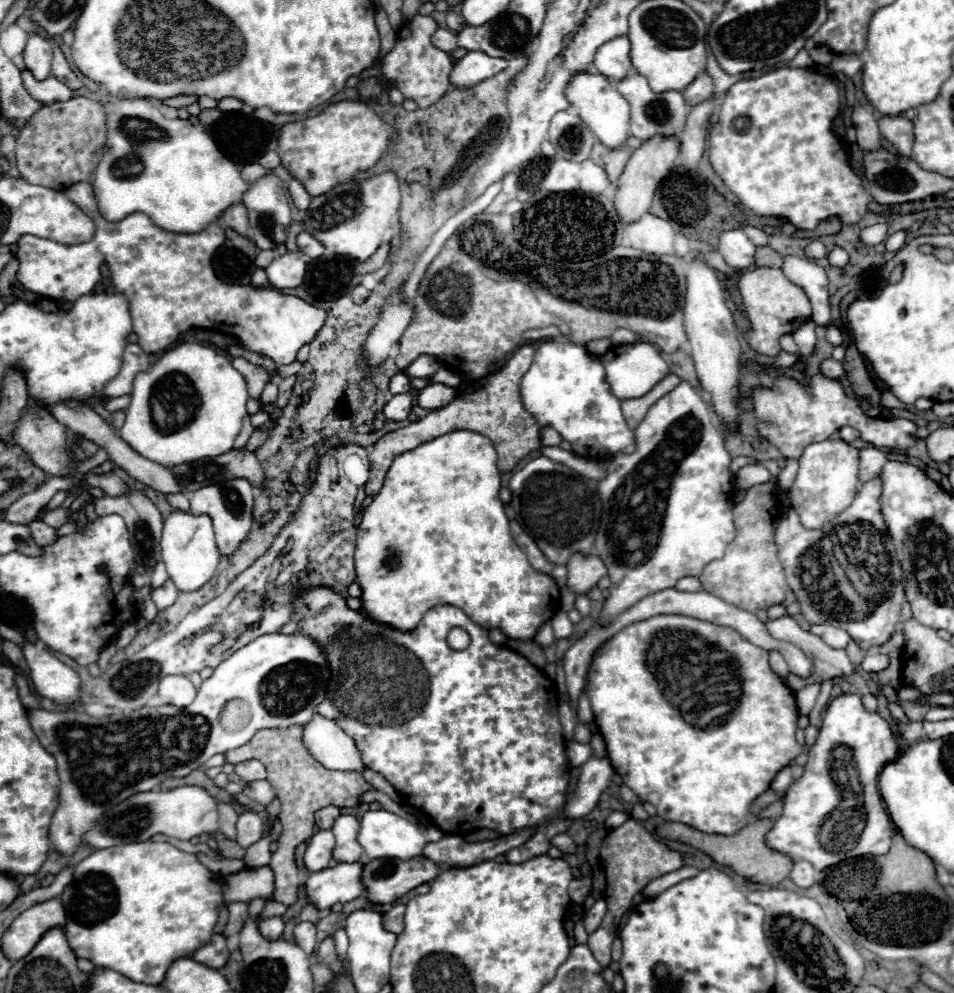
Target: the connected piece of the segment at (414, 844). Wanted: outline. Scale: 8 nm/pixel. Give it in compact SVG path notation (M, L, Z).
M376 810L376 812L366 812L364 818L362 818L362 828L360 828L360 844L362 848L366 850L368 858L380 858L380 856L388 856L388 858L402 858L402 860L408 860L408 858L416 858L422 854L422 848L428 844L428 842L434 842L434 840L440 840L444 836L444 832L432 824L428 826L420 826L416 822L410 822L406 818L400 818L392 812L386 812L386 810Z

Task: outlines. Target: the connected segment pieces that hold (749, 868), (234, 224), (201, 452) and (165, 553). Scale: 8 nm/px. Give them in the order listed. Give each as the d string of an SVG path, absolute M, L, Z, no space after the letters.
M758 818L752 824L744 826L740 832L732 834L732 836L720 836L720 834L706 834L700 830L694 830L686 824L678 824L678 822L662 822L656 832L660 838L668 838L668 840L678 840L684 842L688 846L694 846L698 850L702 850L704 854L708 854L714 862L724 864L728 868L732 868L736 874L740 874L742 878L756 882L756 884L780 884L784 878L788 878L788 872L792 870L792 860L790 856L784 856L782 852L776 852L772 848L768 848L764 844L764 836L768 832L768 828L772 828L772 820L764 820Z
M236 204L232 208L228 208L224 214L222 214L222 220L228 228L236 230L238 234L246 236L248 238L248 216L246 216L246 208L242 204Z
M184 342L168 350L148 372L140 372L136 376L132 402L126 410L126 422L120 428L120 438L140 456L166 468L220 456L234 446L234 440L242 428L242 418L246 416L248 398L246 380L230 364L228 356L222 356L210 346L198 342Z
M172 512L164 520L162 562L166 564L166 572L180 592L194 592L202 588L214 576L220 562L212 520L208 516L192 516L190 512Z

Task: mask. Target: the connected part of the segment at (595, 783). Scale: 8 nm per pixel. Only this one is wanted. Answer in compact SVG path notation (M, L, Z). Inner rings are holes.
M592 756L582 766L576 792L566 802L566 808L564 808L562 814L568 816L568 818L586 816L596 806L600 794L612 784L612 778L614 778L614 768L612 768L610 760L606 756L604 758Z

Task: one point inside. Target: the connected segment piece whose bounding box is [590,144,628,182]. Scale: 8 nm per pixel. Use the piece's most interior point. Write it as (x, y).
(613, 162)

